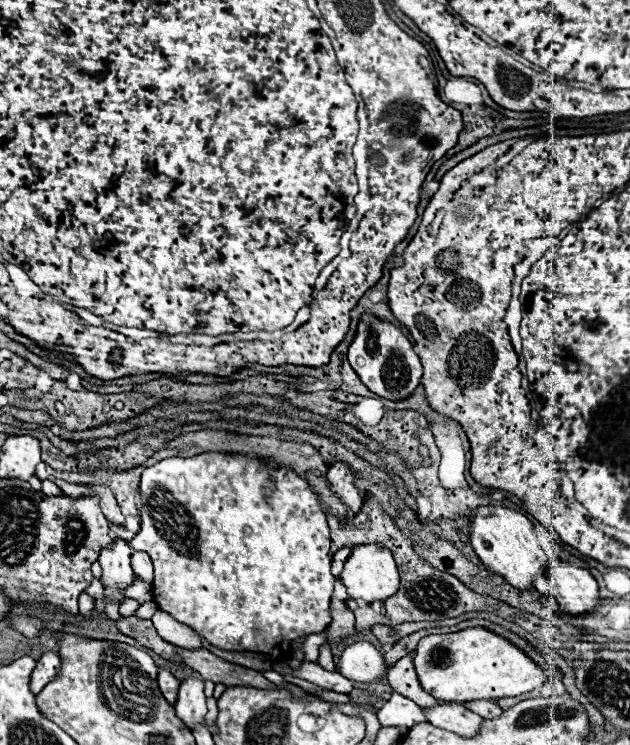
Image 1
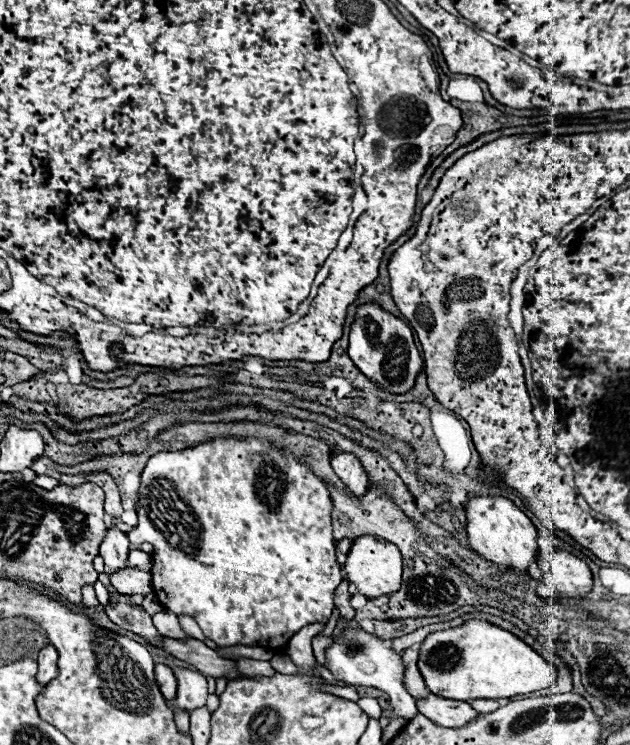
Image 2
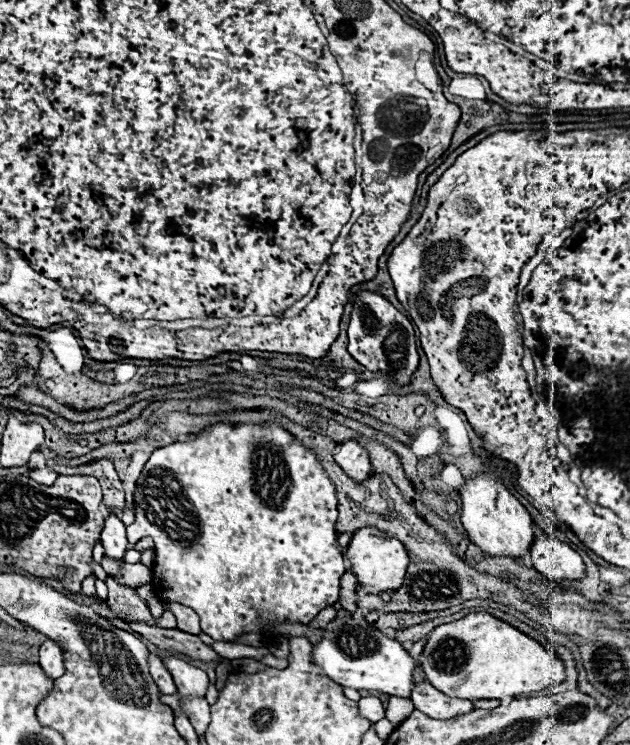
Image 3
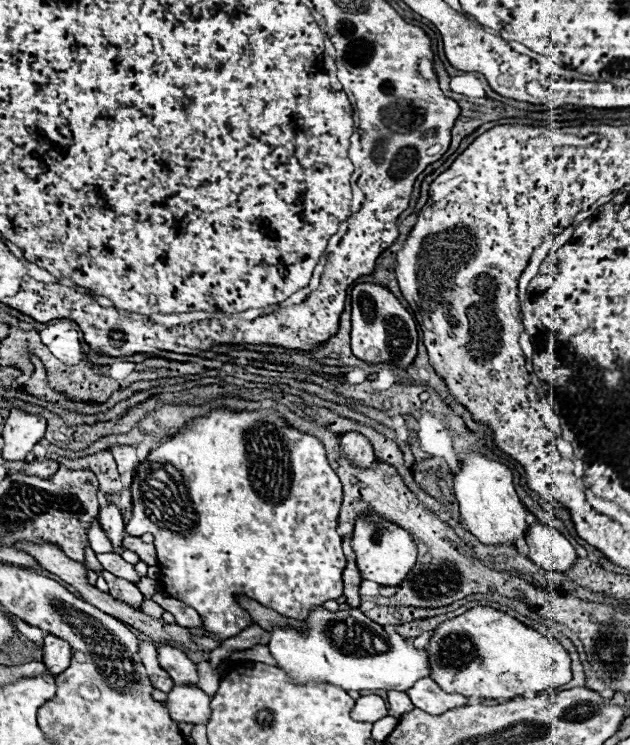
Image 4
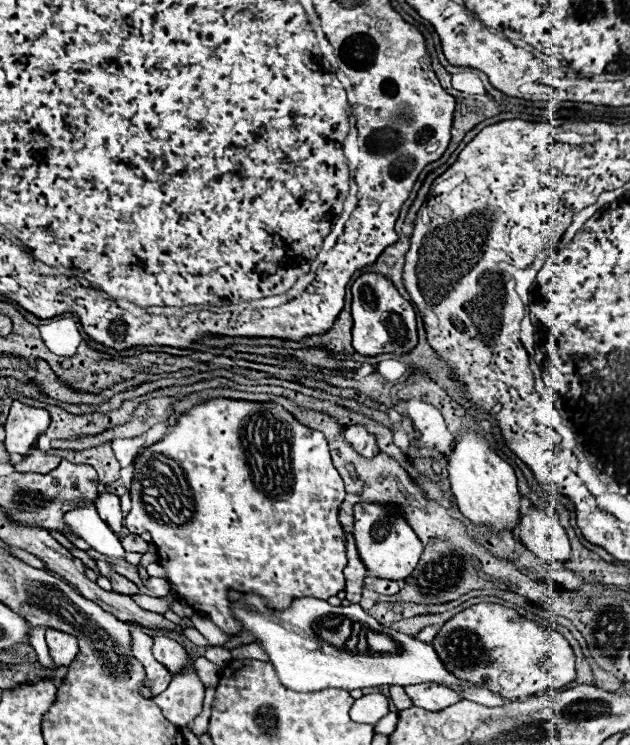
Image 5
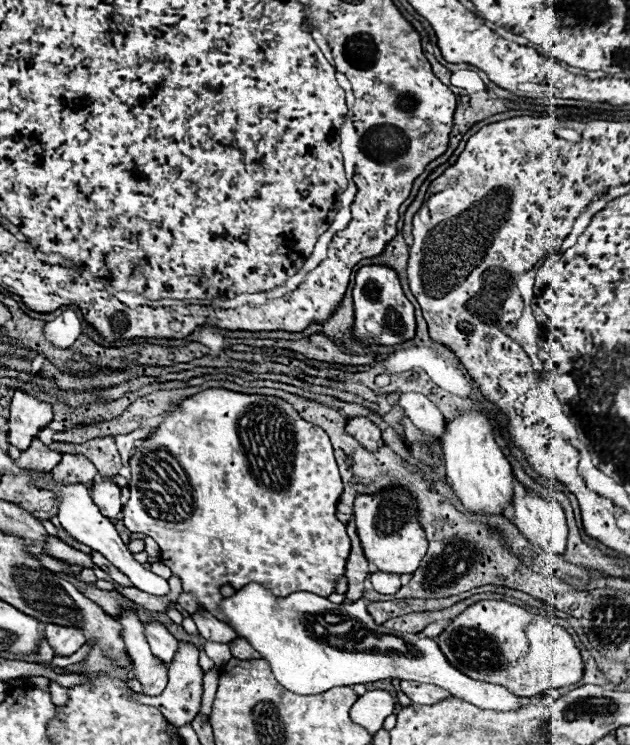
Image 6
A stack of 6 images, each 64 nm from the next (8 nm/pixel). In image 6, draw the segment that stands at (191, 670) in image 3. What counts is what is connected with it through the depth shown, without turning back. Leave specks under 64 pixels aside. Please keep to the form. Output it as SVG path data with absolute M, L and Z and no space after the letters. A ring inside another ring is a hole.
M150 618L146 624L144 624L144 636L152 648L152 654L156 658L160 658L162 662L170 662L174 658L174 652L176 652L176 638L168 632L168 628L164 624L160 624L158 620Z

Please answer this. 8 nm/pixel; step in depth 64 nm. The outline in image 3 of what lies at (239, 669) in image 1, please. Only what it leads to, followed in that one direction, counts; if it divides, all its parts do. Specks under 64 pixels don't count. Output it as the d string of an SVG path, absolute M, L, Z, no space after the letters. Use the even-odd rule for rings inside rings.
M130 622L130 628L134 632L140 632L144 638L148 638L152 644L156 644L162 650L168 650L172 654L184 654L202 662L210 662L216 658L216 652L204 644L198 636L182 632L178 628L160 628L156 624L148 626L144 622Z

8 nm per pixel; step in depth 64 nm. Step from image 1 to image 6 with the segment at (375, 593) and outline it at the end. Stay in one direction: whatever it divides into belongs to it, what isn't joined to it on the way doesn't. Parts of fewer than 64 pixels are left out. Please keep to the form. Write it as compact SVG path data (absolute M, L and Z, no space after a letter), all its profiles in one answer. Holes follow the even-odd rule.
M394 486L376 494L358 494L354 500L354 516L364 554L378 570L410 574L420 566L428 552L428 538L418 520L416 500L406 488Z

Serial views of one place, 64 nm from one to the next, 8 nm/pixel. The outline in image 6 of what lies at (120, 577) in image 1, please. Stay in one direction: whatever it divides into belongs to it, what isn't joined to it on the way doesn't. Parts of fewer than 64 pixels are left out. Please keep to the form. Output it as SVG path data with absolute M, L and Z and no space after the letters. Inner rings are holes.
M98 476L90 488L90 494L100 512L104 512L104 516L116 522L122 510L122 502L120 502L120 488L114 484L114 480L110 476Z

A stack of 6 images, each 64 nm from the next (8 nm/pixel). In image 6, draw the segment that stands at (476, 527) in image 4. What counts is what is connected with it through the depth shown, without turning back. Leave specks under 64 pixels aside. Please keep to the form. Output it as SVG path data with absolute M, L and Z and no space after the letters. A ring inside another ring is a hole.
M466 410L444 424L440 438L448 484L456 490L464 510L474 514L508 514L514 490L512 468L500 446L494 442L492 420L482 410Z

